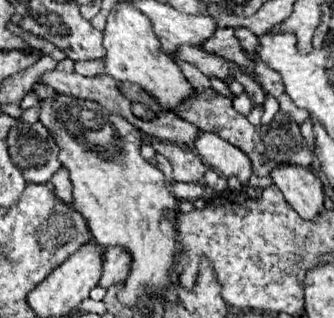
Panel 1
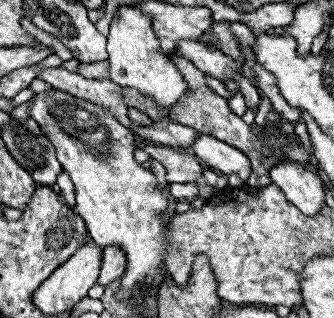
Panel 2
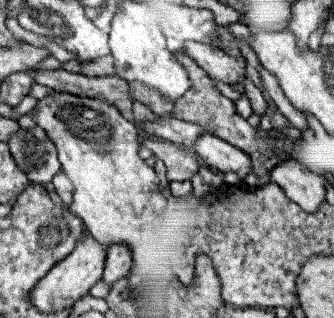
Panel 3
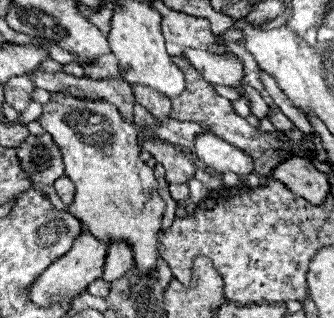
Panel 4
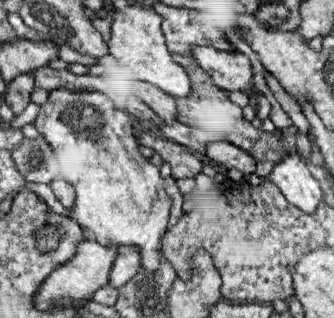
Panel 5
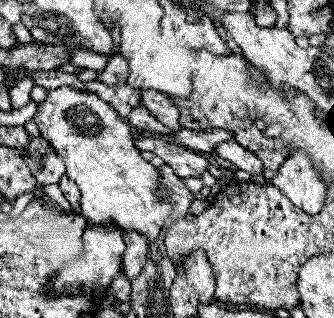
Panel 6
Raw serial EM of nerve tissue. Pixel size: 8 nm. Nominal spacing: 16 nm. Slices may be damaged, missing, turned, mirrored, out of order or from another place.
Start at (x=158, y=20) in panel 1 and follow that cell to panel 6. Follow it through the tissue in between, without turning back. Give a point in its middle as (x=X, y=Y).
(x=186, y=37)

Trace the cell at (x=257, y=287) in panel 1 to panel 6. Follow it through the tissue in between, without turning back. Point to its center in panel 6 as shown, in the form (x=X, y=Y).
(x=254, y=234)

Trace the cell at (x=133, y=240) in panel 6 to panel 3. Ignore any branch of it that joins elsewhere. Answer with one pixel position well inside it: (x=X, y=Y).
(x=119, y=261)

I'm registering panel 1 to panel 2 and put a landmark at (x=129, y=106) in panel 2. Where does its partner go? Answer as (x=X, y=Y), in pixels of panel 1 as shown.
(x=132, y=101)

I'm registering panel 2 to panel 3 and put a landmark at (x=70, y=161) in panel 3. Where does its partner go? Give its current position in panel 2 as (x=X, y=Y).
(x=69, y=161)

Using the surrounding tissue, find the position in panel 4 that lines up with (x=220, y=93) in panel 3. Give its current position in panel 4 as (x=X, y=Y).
(x=215, y=93)

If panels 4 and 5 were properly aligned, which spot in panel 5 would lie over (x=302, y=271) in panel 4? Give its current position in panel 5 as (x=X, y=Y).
(x=290, y=273)

